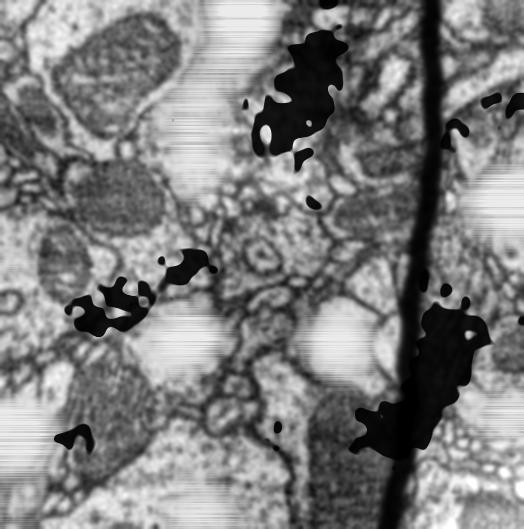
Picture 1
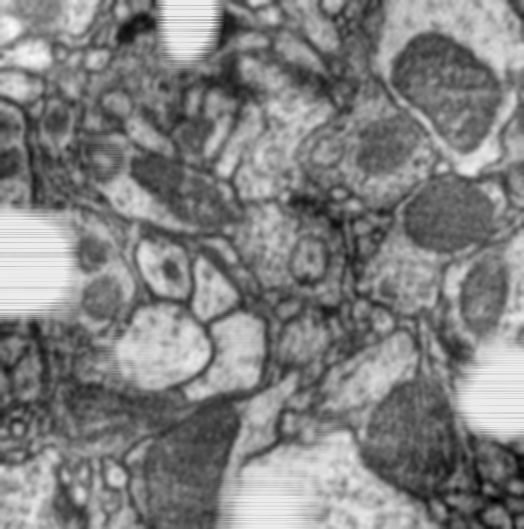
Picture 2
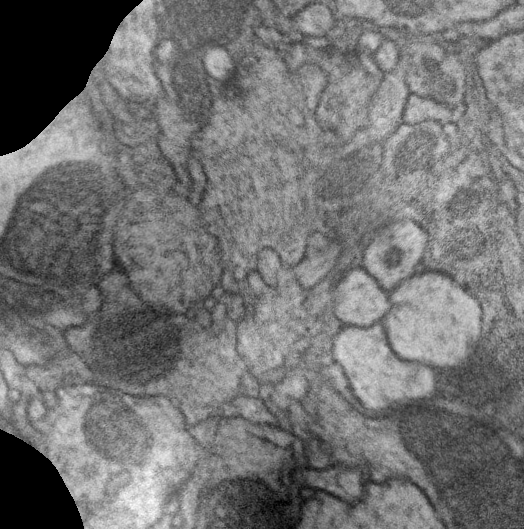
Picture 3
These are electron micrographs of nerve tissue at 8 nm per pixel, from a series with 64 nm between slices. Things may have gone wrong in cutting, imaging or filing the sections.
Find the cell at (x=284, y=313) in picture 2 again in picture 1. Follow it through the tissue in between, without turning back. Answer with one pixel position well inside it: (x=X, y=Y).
(x=277, y=296)

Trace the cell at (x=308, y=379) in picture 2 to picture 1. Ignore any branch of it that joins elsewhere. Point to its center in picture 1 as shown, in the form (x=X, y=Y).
(x=262, y=330)

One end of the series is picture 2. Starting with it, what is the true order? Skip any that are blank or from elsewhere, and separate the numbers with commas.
2, 1, 3

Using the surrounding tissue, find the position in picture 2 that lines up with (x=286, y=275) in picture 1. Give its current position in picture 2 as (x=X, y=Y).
(x=291, y=284)

